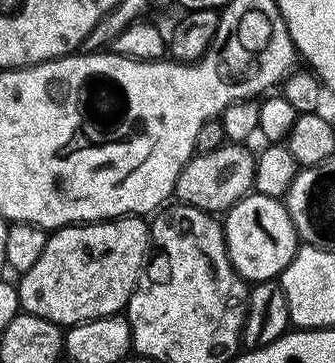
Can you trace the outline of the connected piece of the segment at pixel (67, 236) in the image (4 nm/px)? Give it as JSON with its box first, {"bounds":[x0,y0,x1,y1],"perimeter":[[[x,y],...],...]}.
{"bounds":[17,215,150,327],"perimeter":[[[130,215],[50,232],[35,267],[20,274],[17,294],[22,310],[62,327],[120,314],[150,256],[149,226],[144,216]]]}

